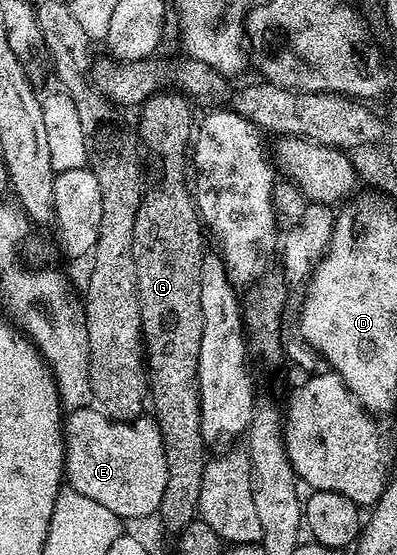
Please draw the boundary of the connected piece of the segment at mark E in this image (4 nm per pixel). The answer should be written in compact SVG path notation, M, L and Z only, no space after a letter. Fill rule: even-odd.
M89 405L69 412L64 440L67 452L64 477L69 488L103 504L123 520L159 512L168 481L168 465L162 428L153 416L143 415L131 422L117 422L103 410Z

